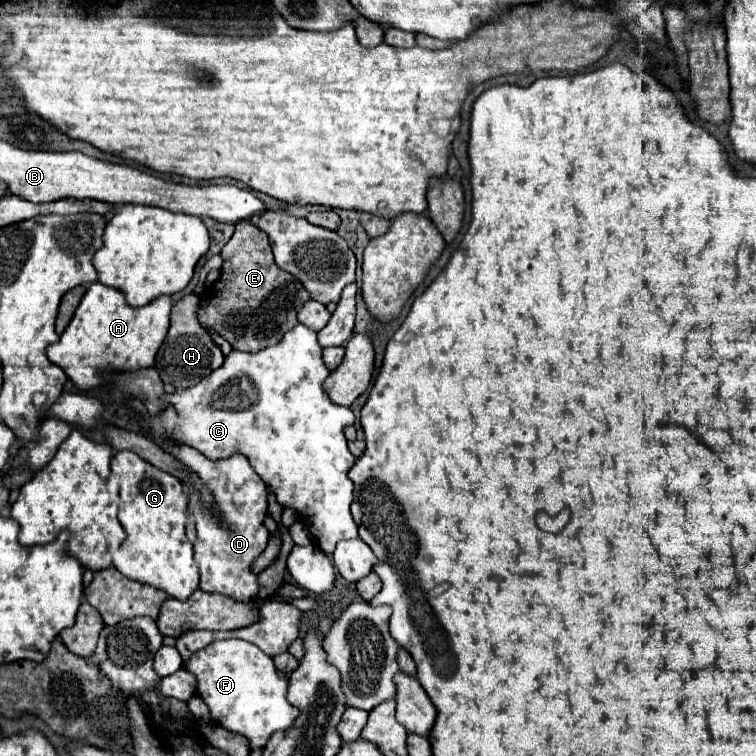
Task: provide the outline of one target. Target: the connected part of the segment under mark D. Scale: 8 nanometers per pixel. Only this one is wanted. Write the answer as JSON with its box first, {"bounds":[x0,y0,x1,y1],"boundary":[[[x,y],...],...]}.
{"bounds":[152,438,268,602],"boundary":[[[160,438],[152,440],[200,476],[200,480],[212,490],[216,508],[222,514],[220,518],[214,518],[212,514],[204,512],[198,502],[198,494],[194,494],[194,488],[188,482],[184,482],[184,490],[190,498],[190,510],[194,512],[196,522],[198,540],[194,544],[194,558],[200,568],[200,590],[224,594],[238,602],[254,600],[258,594],[258,580],[256,574],[250,572],[250,564],[264,552],[268,544],[268,530],[264,526],[264,518],[268,512],[266,484],[252,470],[248,460],[238,454],[230,456],[228,460],[210,462],[204,454],[190,446],[176,446],[174,442],[166,442]]]}

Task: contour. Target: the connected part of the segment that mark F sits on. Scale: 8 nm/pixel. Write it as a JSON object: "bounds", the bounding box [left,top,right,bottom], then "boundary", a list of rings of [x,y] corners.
{"bounds":[184,640,298,750],"boundary":[[[246,640],[212,642],[204,650],[200,650],[200,654],[194,654],[184,668],[190,670],[198,678],[198,692],[196,694],[210,708],[212,722],[216,722],[216,724],[220,724],[220,726],[224,726],[236,734],[246,736],[252,750],[264,748],[276,730],[286,730],[294,722],[294,718],[298,718],[298,708],[286,700],[288,678],[278,674],[270,656],[266,656],[258,646],[254,646]]]}

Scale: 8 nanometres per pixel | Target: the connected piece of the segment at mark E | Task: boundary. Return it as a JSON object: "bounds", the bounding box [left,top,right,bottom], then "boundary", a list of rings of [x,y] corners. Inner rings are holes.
{"bounds":[200,222,310,352],"boundary":[[[250,222],[236,224],[234,236],[220,254],[224,258],[220,278],[200,296],[200,324],[224,336],[234,350],[258,352],[276,344],[298,324],[296,314],[310,300],[308,290],[292,274],[276,266],[268,236]]]}

